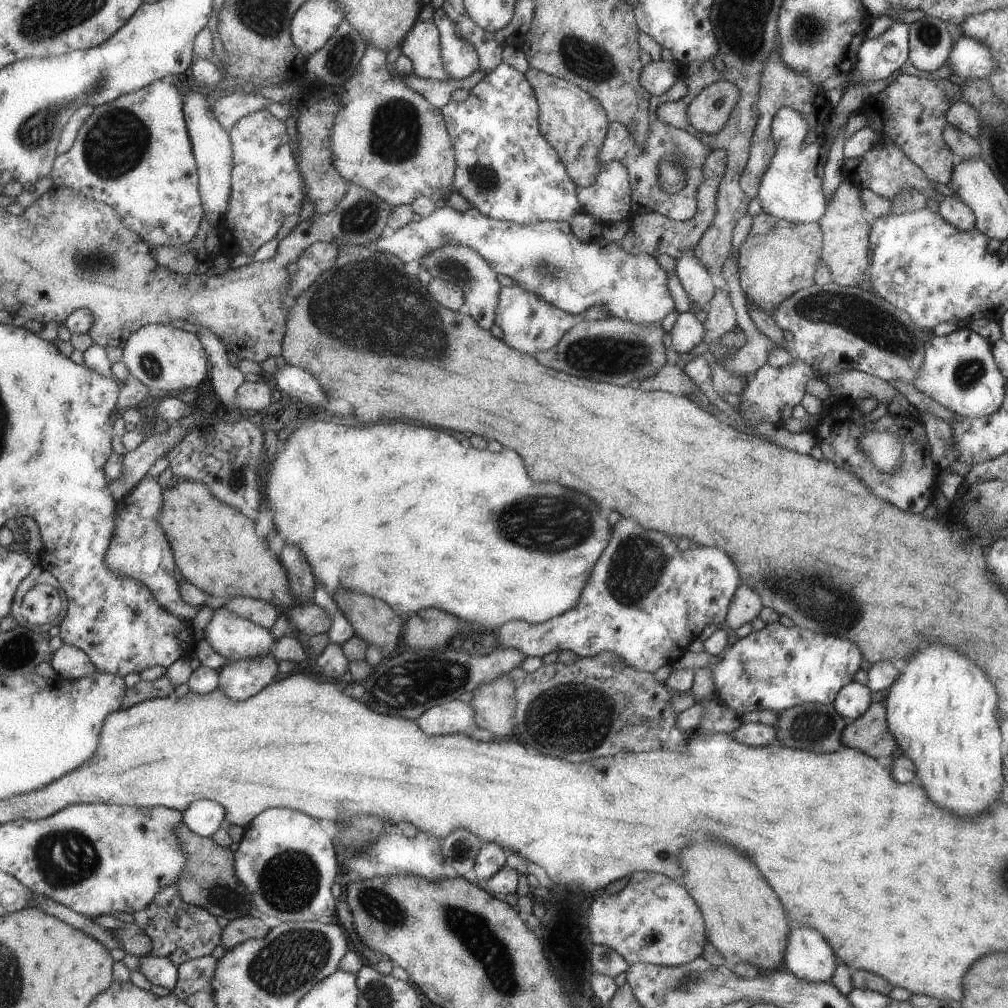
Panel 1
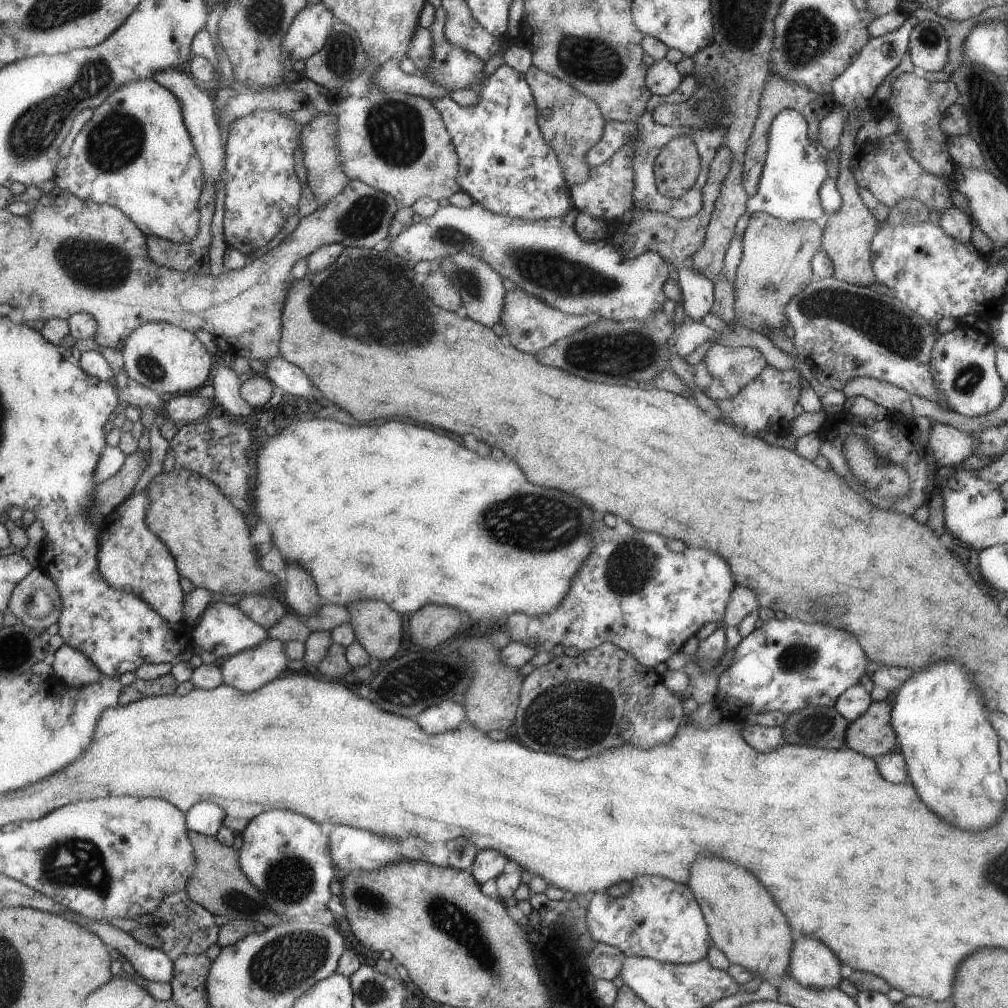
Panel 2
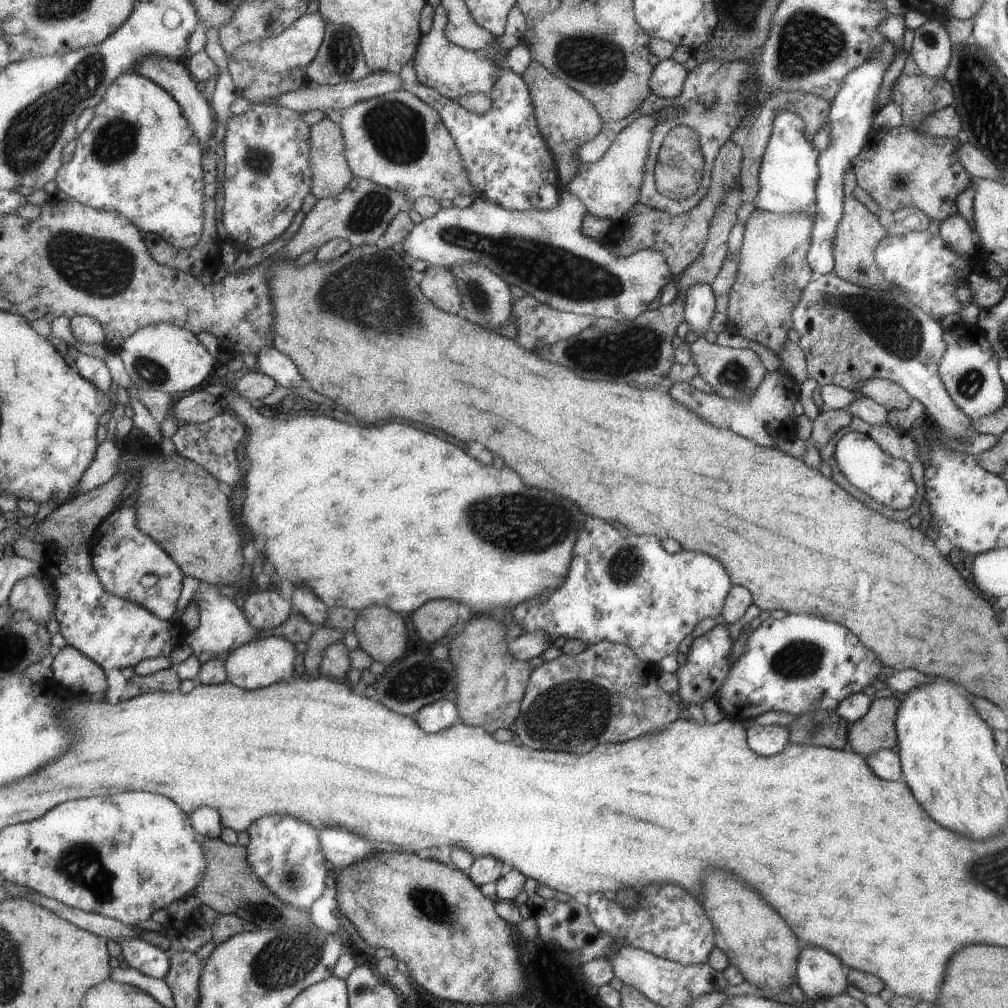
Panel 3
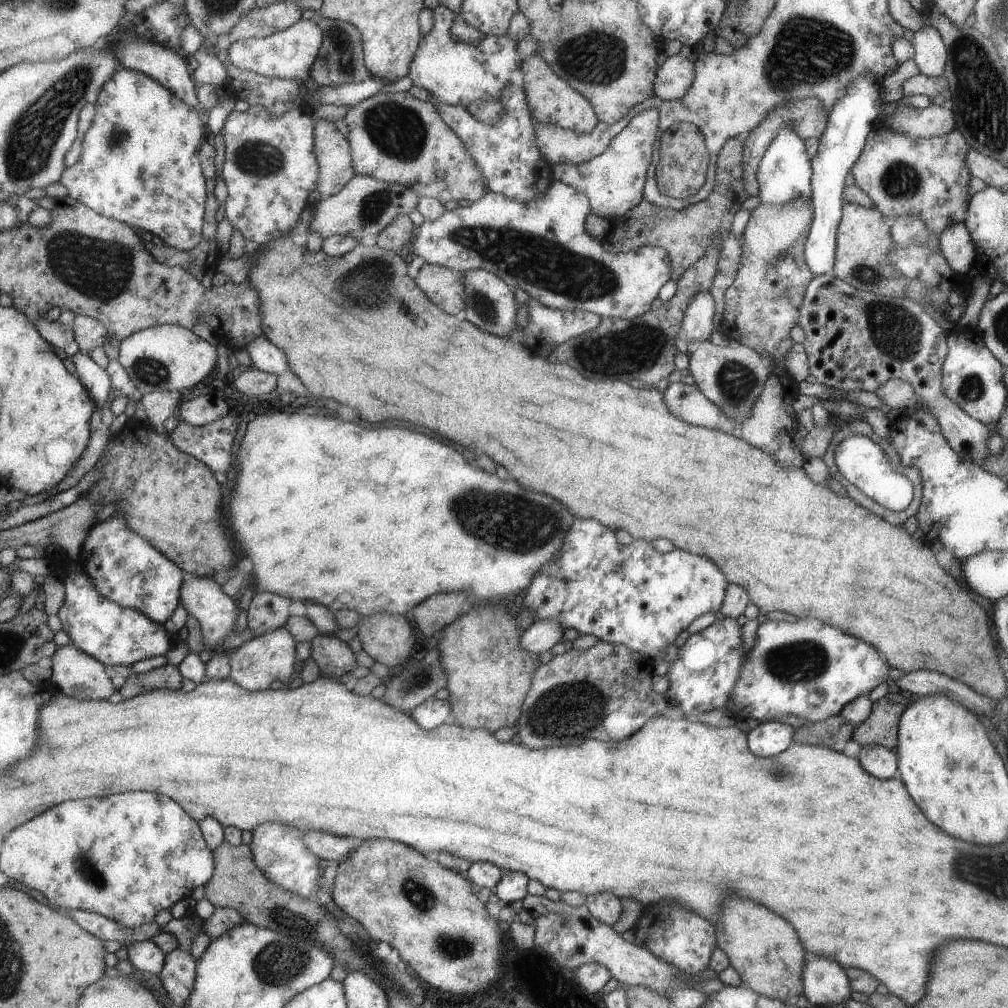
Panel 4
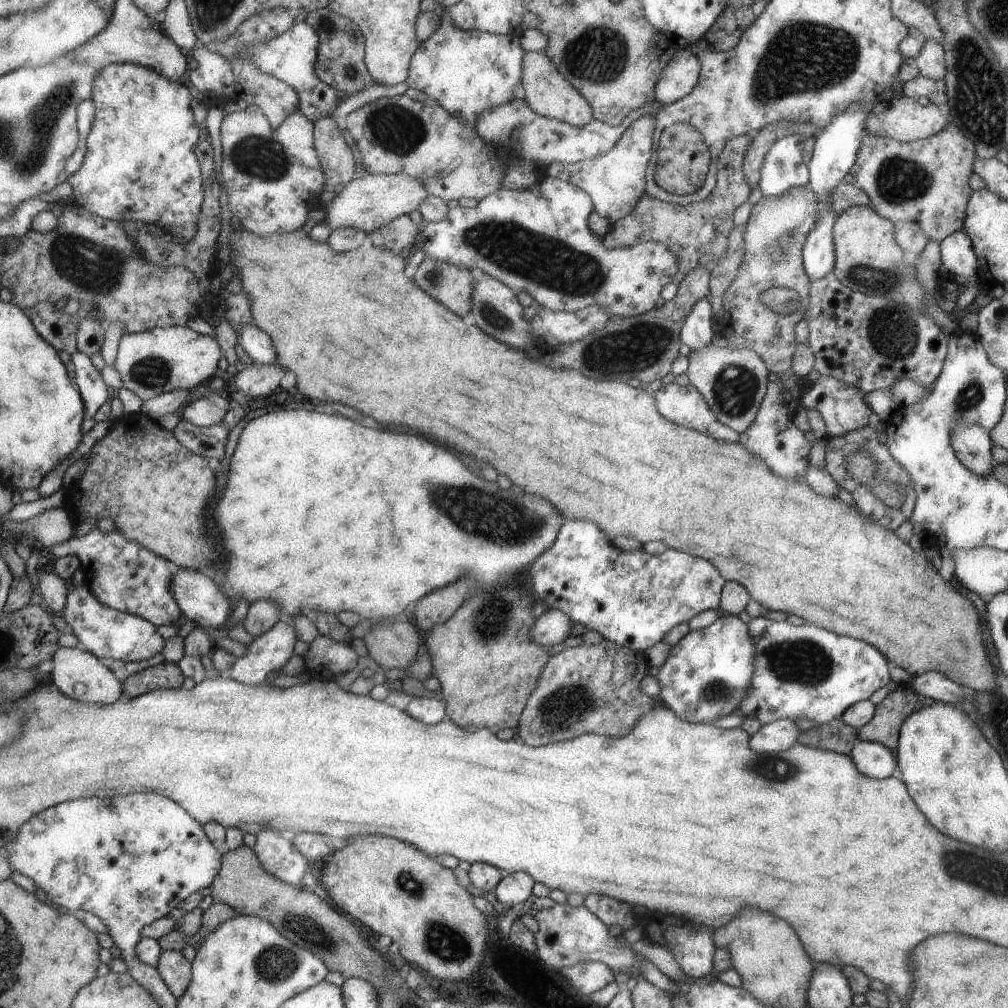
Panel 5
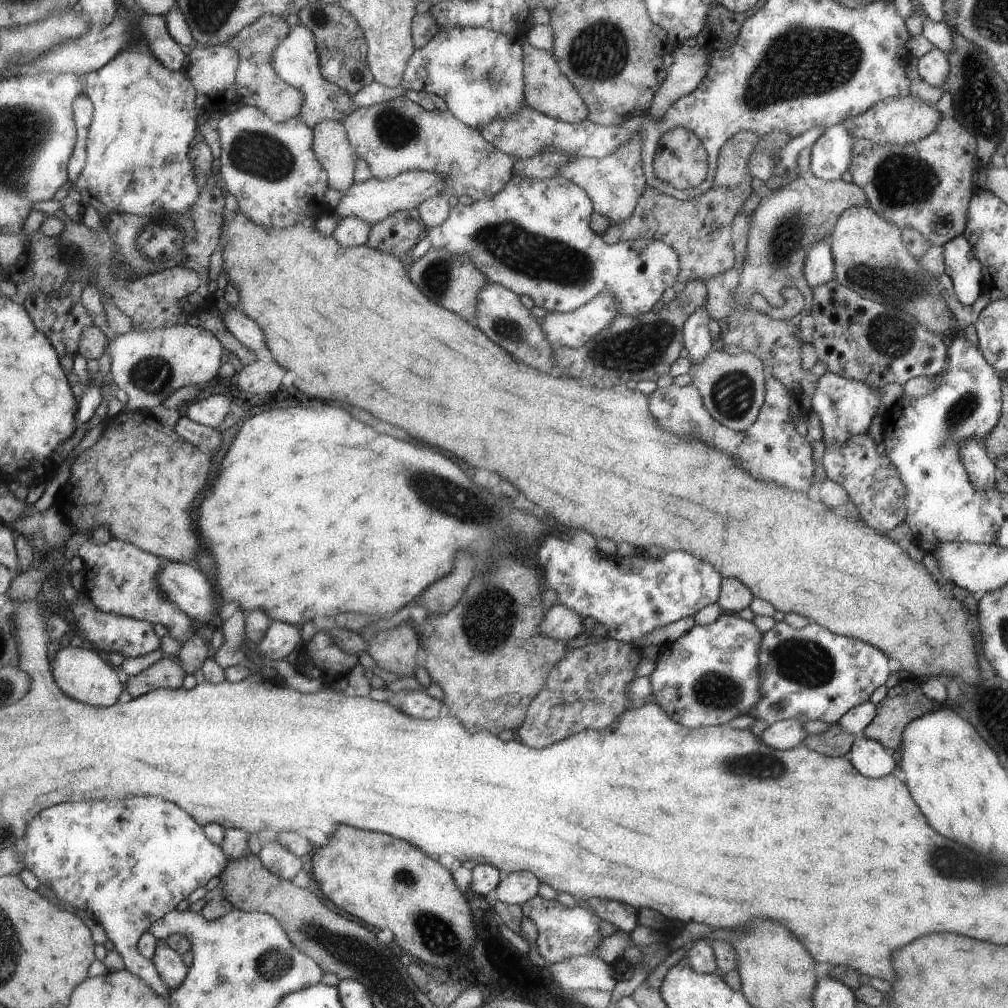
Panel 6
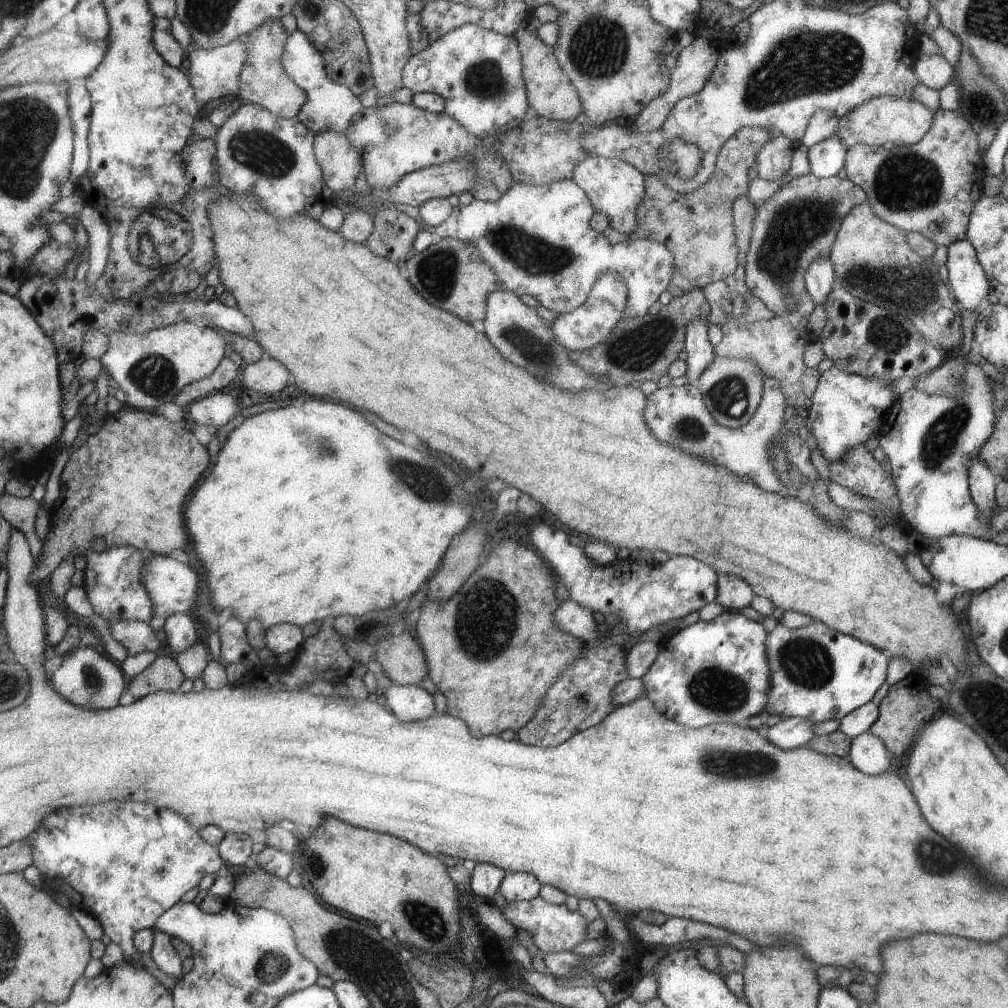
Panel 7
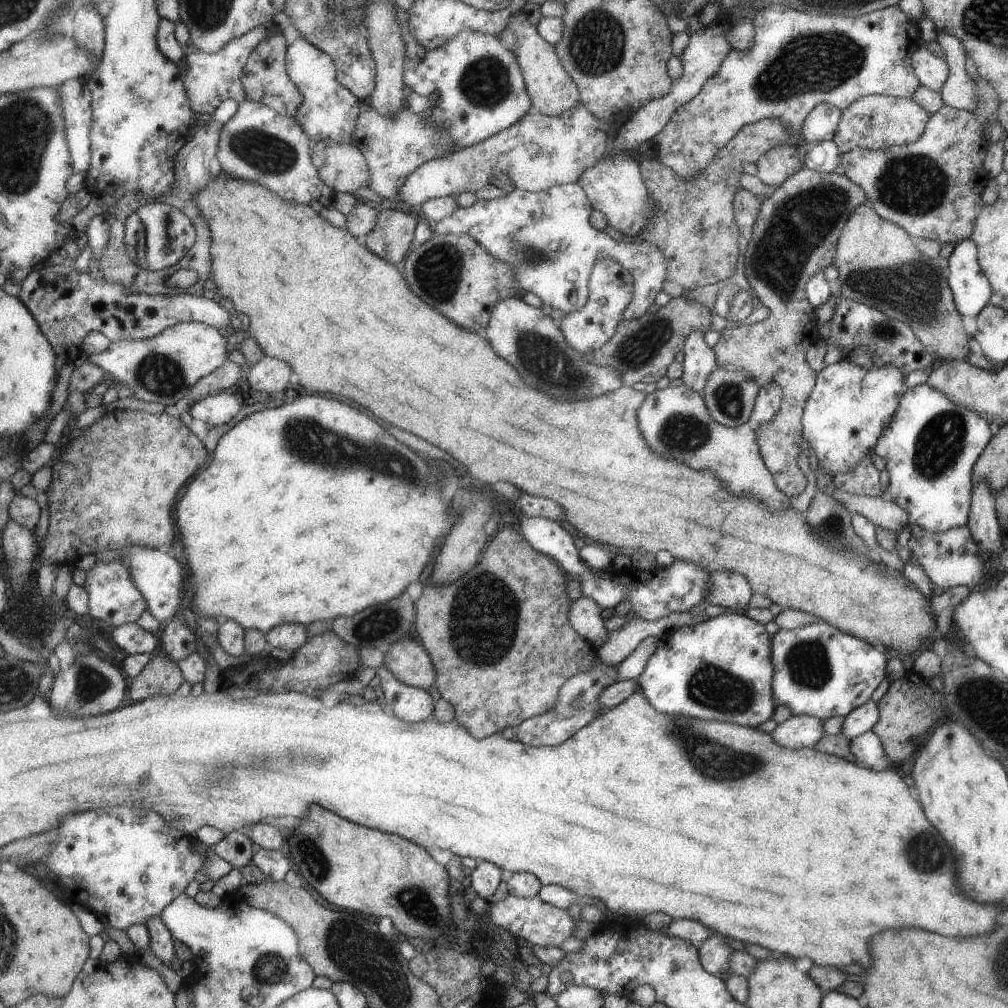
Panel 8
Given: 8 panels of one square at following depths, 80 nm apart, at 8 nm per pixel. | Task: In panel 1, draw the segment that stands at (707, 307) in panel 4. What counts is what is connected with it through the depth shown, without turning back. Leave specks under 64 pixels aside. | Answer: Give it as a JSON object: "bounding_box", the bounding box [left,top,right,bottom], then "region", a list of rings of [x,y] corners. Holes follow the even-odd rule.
{"bounding_box":[674,251,716,314],"region":[[[687,251],[675,260],[674,270],[674,274],[677,275],[683,290],[685,290],[691,301],[690,311],[695,314],[697,310],[705,310],[716,291],[711,283],[711,274],[706,267],[694,257],[692,251]]]}

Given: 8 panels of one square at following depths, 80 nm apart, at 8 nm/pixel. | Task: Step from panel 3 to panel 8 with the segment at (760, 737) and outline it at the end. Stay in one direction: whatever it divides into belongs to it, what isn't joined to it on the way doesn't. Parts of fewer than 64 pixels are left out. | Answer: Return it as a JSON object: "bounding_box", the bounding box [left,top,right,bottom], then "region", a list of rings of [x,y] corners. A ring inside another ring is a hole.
{"bounding_box":[771,715,823,749],"region":[[[791,715],[771,734],[777,744],[790,749],[813,747],[823,735],[823,721],[809,715]]]}

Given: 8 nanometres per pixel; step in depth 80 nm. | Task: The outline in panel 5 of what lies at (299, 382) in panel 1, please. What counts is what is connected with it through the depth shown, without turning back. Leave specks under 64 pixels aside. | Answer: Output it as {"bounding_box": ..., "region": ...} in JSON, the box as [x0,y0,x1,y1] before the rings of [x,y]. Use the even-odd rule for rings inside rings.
{"bounding_box":[235,323,278,364],"region":[[[253,323],[235,326],[237,342],[243,345],[255,363],[278,364],[277,350],[267,333]]]}

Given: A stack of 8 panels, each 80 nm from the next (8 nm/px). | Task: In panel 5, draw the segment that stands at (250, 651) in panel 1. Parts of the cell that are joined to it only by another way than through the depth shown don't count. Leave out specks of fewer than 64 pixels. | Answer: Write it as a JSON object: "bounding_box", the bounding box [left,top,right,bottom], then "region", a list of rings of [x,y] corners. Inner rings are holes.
{"bounding_box":[157,567,233,638],"region":[[[180,567],[172,580],[172,591],[181,610],[184,612],[183,622],[182,620],[177,620],[175,624],[159,626],[157,632],[159,632],[163,638],[169,638],[175,635],[178,627],[184,623],[185,618],[193,620],[212,634],[217,631],[217,627],[221,626],[223,622],[228,626],[229,618],[233,611],[231,611],[231,604],[229,604],[229,599],[227,599],[228,596],[221,592],[221,589],[222,587],[217,586],[209,576],[205,576],[205,574],[193,568],[186,569]]]}

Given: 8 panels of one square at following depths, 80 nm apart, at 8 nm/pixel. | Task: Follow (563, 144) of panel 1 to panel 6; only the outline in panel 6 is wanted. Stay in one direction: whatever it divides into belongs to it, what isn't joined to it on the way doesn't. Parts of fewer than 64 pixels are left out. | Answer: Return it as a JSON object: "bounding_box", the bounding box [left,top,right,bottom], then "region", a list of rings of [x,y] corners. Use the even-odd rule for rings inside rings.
{"bounding_box":[522,44,589,123],"region":[[[522,44],[522,81],[525,88],[525,106],[544,113],[545,116],[563,121],[564,123],[580,123],[589,112],[577,89],[567,80],[558,68],[551,50],[536,49],[531,45]]]}

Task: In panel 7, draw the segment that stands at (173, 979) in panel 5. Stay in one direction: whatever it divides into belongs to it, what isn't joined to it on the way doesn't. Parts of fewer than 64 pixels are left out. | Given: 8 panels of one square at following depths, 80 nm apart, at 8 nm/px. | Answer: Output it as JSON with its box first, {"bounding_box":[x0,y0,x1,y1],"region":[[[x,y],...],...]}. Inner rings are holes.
{"bounding_box":[151,927,184,980],"region":[[[154,927],[153,930],[156,932],[154,947],[151,952],[154,962],[164,973],[169,976],[177,976],[181,980],[184,976],[183,958],[172,941],[173,937],[161,929],[155,929]]]}

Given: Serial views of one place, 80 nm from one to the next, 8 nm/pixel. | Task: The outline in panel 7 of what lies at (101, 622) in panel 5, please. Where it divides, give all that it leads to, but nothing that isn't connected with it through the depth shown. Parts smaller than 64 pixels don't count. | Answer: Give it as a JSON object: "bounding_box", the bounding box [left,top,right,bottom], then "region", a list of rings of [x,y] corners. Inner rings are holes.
{"bounding_box":[111,621,161,655],"region":[[[117,621],[111,623],[111,635],[126,650],[128,655],[138,655],[147,651],[159,650],[161,642],[147,621]]]}

